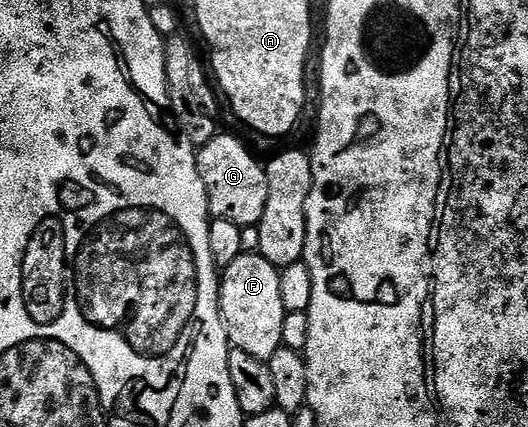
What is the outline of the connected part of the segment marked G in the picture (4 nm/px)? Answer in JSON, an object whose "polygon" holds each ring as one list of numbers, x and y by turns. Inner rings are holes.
{"polygon":[[217,134,213,140,199,145,196,161,202,174,202,182,208,191,208,207,213,217,232,220,235,224,259,225,268,201,268,174,263,163,256,161,256,156,236,136]]}

